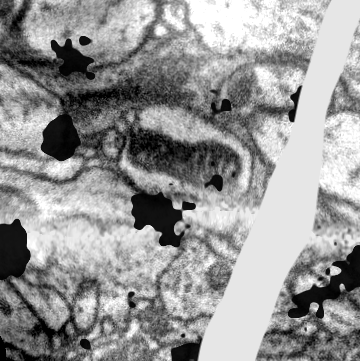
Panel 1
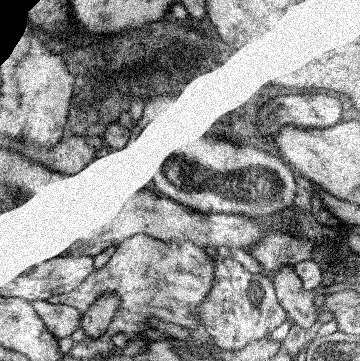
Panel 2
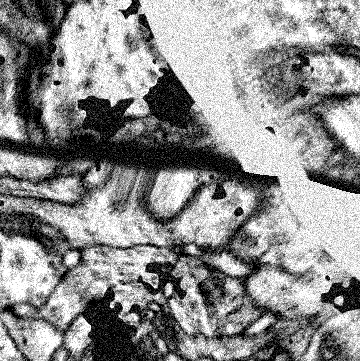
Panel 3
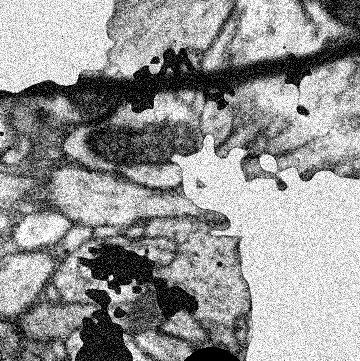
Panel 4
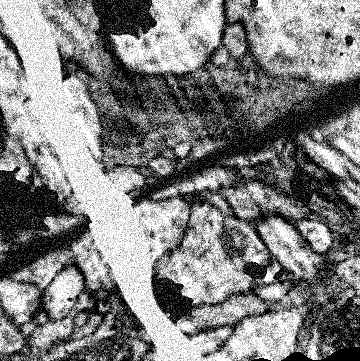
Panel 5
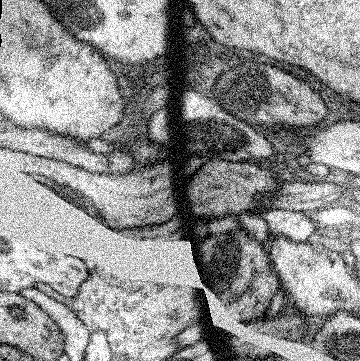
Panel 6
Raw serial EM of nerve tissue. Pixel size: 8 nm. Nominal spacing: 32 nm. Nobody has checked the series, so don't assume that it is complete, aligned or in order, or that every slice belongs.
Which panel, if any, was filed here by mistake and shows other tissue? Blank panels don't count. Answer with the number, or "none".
none

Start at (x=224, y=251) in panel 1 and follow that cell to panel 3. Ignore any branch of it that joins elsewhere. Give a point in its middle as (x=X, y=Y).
(x=218, y=260)

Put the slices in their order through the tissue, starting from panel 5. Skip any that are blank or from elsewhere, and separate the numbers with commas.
5, 2, 1, 3, 6, 4

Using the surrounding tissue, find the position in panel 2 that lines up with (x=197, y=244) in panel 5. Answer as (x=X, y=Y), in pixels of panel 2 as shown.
(x=226, y=298)

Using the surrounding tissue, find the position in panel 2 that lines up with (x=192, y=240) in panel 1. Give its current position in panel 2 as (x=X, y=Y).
(x=224, y=262)

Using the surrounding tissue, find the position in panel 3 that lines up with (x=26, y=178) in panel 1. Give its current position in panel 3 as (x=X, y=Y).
(x=32, y=202)

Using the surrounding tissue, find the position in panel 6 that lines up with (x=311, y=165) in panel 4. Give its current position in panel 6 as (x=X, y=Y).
(x=51, y=176)

